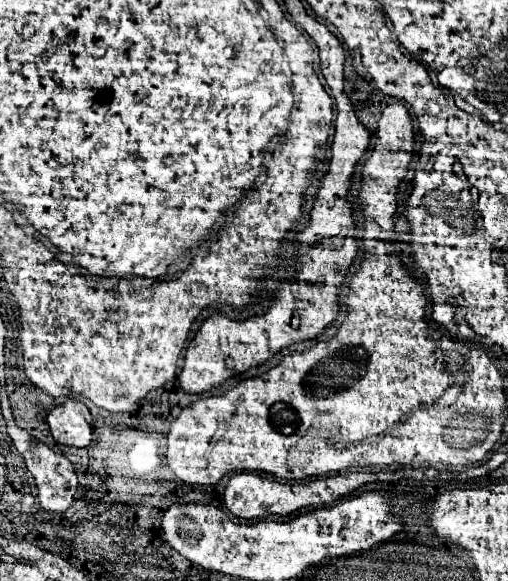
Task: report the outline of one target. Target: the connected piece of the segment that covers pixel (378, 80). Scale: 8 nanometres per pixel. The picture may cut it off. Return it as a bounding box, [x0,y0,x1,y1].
[365,57,429,103]

